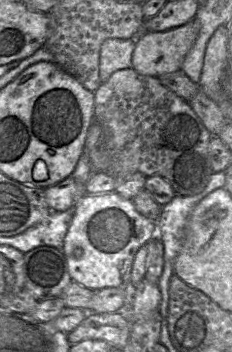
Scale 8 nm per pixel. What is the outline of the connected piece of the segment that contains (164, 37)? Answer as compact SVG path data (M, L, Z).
M195 17L185 25L163 32L145 32L135 41L132 68L139 74L160 77L181 69L199 33Z

